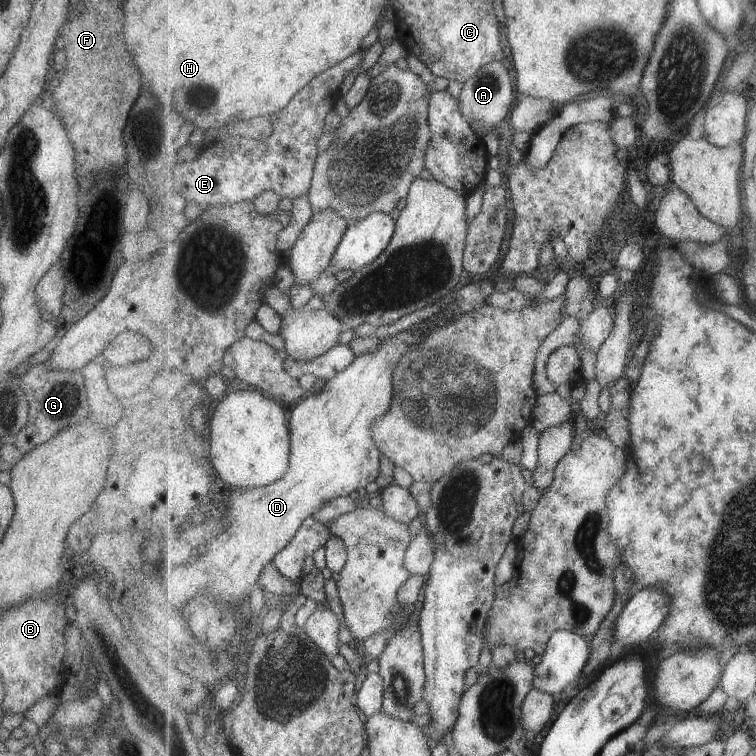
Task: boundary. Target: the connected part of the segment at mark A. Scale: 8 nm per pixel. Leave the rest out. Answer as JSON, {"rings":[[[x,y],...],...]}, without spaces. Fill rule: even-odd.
{"rings":[[[497,61],[483,67],[463,84],[459,95],[461,112],[468,120],[477,120],[484,126],[497,126],[501,120],[511,114],[515,106],[515,86],[509,76],[509,70],[505,68],[503,61]]]}

